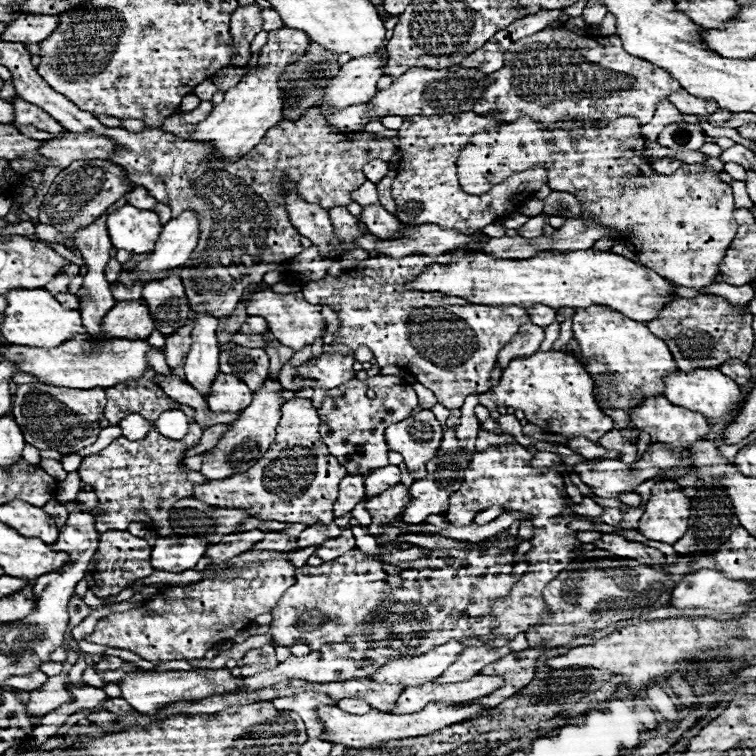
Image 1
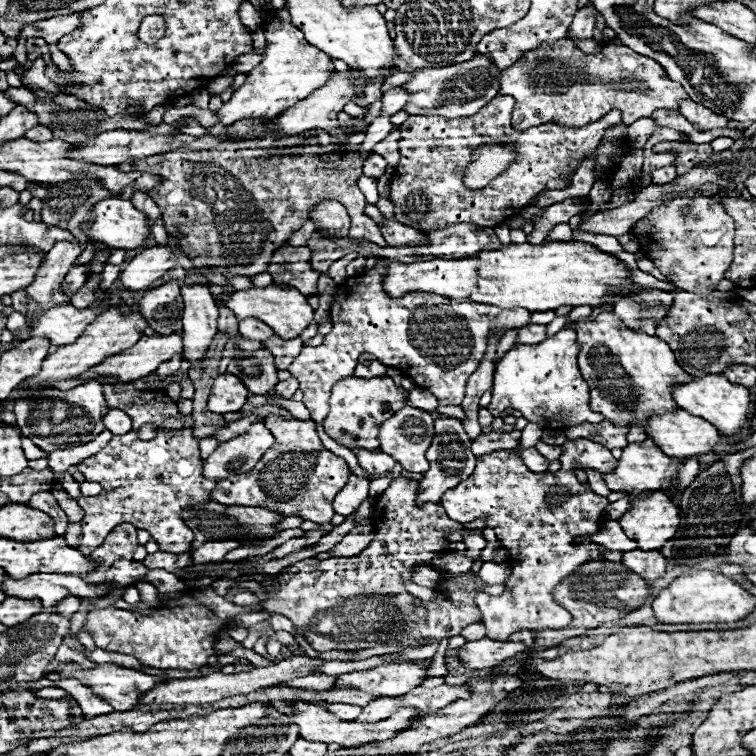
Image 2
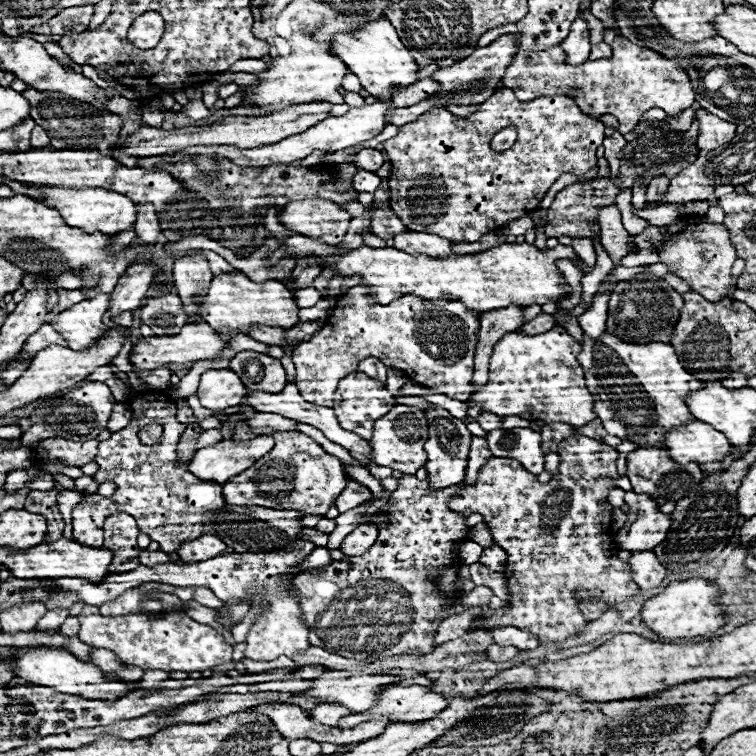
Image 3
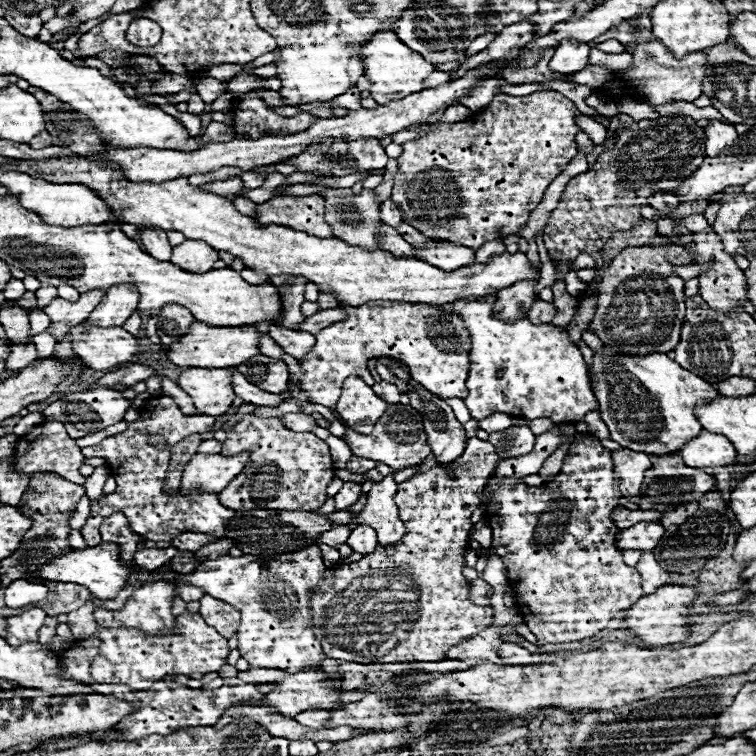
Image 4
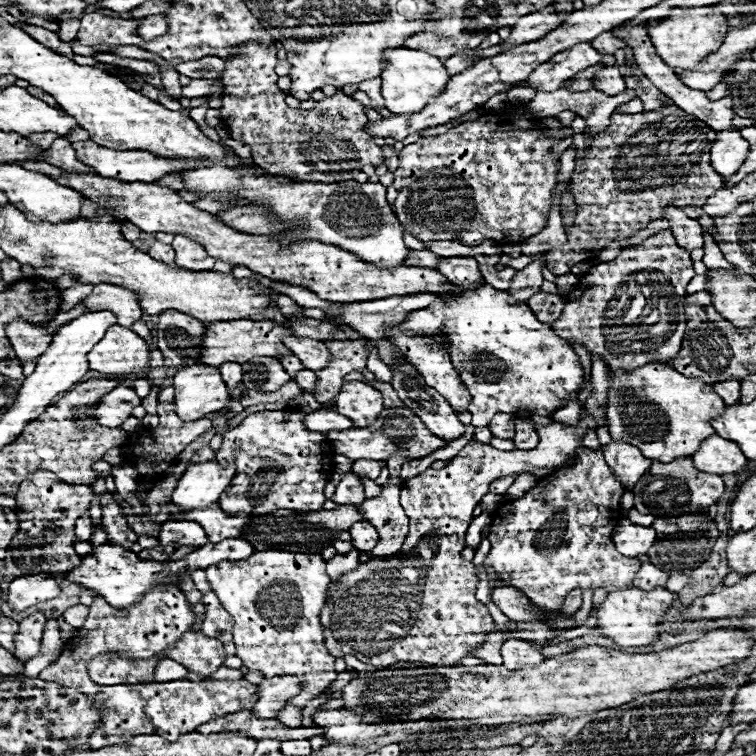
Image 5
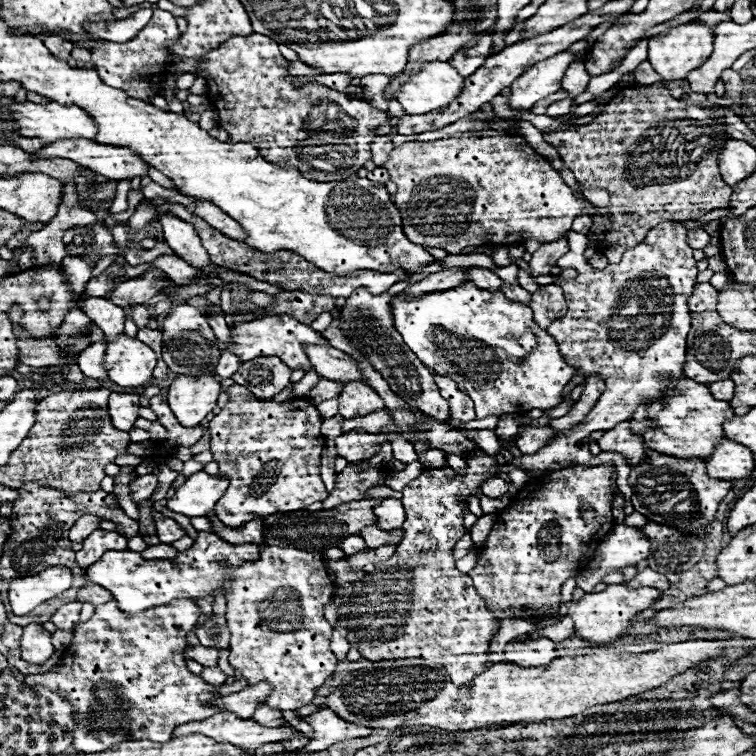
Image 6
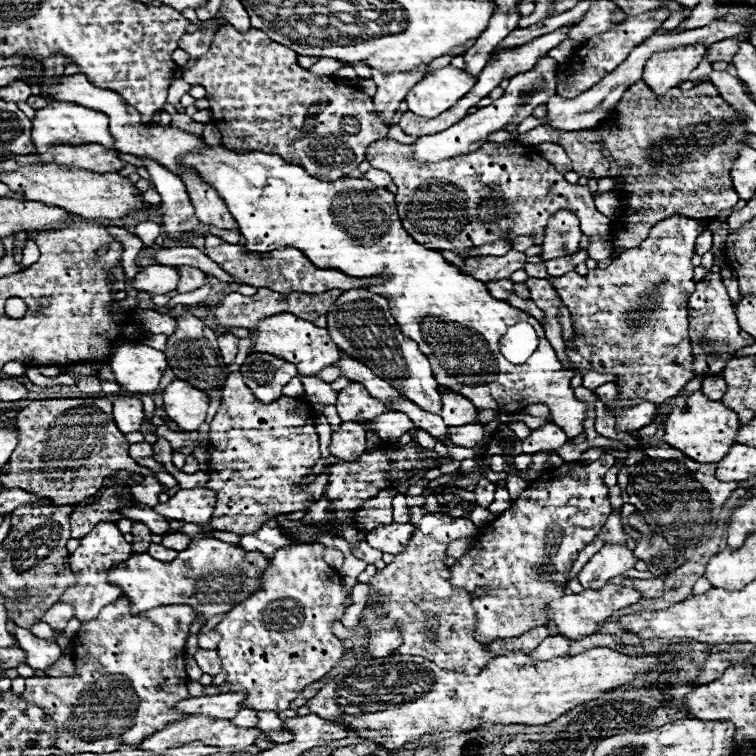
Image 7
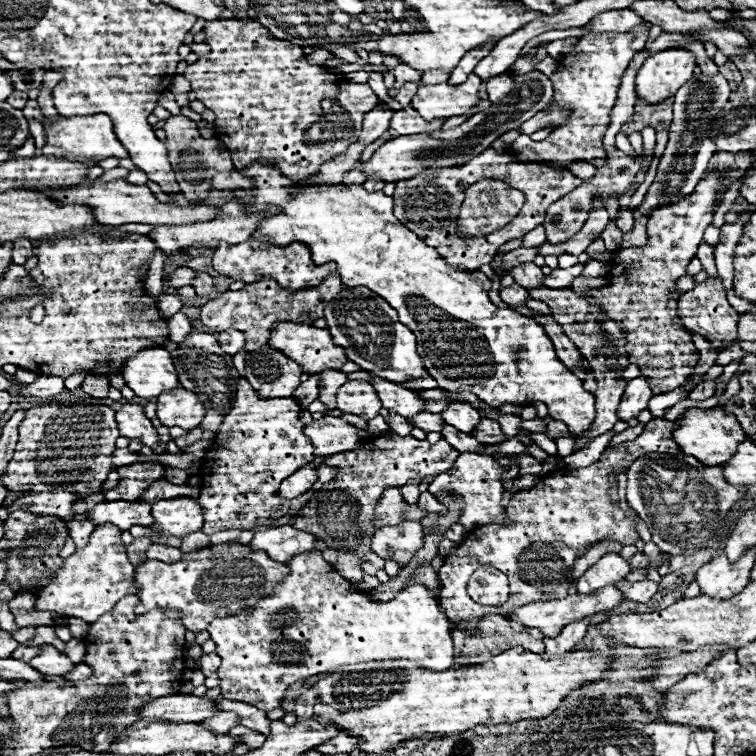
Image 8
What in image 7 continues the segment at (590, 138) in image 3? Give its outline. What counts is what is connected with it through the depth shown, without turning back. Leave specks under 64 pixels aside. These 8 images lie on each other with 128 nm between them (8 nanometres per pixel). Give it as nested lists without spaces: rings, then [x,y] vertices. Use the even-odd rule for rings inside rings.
[[[394,140],[372,142],[372,146],[366,150],[366,158],[372,168],[386,170],[398,186],[396,204],[402,226],[416,242],[428,248],[464,254],[464,250],[468,252],[482,244],[514,240],[518,236],[532,236],[536,244],[542,244],[544,226],[560,208],[576,212],[588,238],[610,234],[612,222],[596,210],[590,188],[566,182],[566,178],[532,146],[524,146],[520,142],[486,142],[472,154],[436,164],[416,164],[410,160],[410,156],[412,148]],[[492,194],[508,202],[510,210],[504,218],[480,222],[476,218],[476,206],[482,202],[482,198],[492,198]]]

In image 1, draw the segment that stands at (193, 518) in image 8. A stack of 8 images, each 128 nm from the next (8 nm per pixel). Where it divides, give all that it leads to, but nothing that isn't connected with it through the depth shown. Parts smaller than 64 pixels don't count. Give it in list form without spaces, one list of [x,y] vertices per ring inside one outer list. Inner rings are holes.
[[[264,406],[264,408],[250,408],[244,410],[242,416],[230,424],[230,430],[226,432],[226,436],[220,438],[220,442],[216,444],[214,450],[208,452],[208,456],[202,462],[202,474],[208,480],[224,480],[230,478],[232,474],[240,474],[246,472],[246,462],[250,460],[260,460],[264,456],[264,452],[270,448],[270,444],[274,442],[274,432],[280,420],[280,408],[272,408],[272,406]],[[266,412],[266,414],[264,414]],[[252,432],[272,432],[272,434],[252,434]]]

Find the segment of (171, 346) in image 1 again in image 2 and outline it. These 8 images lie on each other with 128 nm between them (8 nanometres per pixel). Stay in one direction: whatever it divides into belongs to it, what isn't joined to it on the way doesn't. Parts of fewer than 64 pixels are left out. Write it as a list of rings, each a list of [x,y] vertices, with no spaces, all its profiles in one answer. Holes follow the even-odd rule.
[[[172,358],[172,360],[168,360],[168,362],[164,362],[164,364],[160,364],[160,368],[158,368],[158,372],[154,372],[160,380],[162,378],[166,378],[166,376],[172,376],[178,368],[180,368],[180,364],[182,364],[182,358]]]

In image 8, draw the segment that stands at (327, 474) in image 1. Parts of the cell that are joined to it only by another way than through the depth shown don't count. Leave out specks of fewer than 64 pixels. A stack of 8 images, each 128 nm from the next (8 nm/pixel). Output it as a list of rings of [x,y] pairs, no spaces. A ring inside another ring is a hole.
[[[238,378],[236,398],[232,402],[230,414],[224,416],[220,430],[216,432],[216,438],[212,440],[202,466],[202,490],[198,496],[198,502],[204,512],[204,532],[208,536],[220,532],[220,530],[250,530],[256,524],[268,524],[270,518],[282,518],[282,516],[296,516],[296,512],[310,500],[308,494],[302,494],[294,500],[286,500],[276,496],[280,482],[294,474],[298,468],[306,466],[314,456],[308,438],[302,434],[302,422],[300,422],[300,406],[294,398],[260,398],[252,386],[244,378]]]

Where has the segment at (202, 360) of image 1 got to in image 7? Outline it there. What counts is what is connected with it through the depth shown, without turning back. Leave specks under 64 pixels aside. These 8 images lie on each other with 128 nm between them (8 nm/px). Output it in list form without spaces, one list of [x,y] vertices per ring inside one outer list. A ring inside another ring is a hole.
[[[140,158],[144,166],[150,172],[150,182],[154,182],[158,194],[162,196],[162,226],[168,238],[182,240],[190,236],[190,230],[196,228],[200,222],[194,216],[194,208],[188,200],[184,182],[180,176],[170,174],[170,170],[164,170],[164,166],[158,166],[158,162],[152,162],[150,158]]]

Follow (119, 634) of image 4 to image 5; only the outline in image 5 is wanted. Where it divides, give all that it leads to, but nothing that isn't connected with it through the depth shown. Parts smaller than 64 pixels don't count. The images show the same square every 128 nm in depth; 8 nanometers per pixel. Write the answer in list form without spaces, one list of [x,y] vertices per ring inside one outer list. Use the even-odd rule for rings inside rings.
[[[82,604],[70,606],[70,608],[62,614],[62,618],[64,618],[72,628],[80,628],[82,622],[86,620],[86,616],[88,616],[88,606],[82,606]],[[188,630],[188,634],[166,650],[166,658],[176,660],[190,672],[210,676],[224,664],[224,644],[202,632]],[[100,654],[100,658],[92,658],[88,662],[88,672],[90,678],[102,686],[140,684],[140,682],[152,682],[156,664],[158,664],[156,658],[130,662],[118,658],[116,654]]]

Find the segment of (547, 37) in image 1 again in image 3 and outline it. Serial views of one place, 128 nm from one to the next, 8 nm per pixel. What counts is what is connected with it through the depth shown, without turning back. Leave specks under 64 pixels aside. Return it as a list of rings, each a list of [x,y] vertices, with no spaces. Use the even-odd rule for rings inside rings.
[[[618,36],[612,44],[612,52],[614,56],[612,58],[602,58],[602,60],[594,60],[594,62],[584,62],[582,66],[568,66],[564,62],[566,54],[560,46],[552,46],[548,50],[540,50],[540,52],[526,52],[526,50],[520,50],[516,54],[516,58],[512,60],[512,64],[508,66],[504,78],[502,78],[502,84],[506,88],[512,88],[514,94],[520,98],[520,100],[532,100],[532,98],[538,98],[542,94],[568,94],[568,90],[580,90],[578,96],[574,96],[576,104],[580,106],[580,110],[592,118],[598,118],[602,114],[612,114],[618,118],[620,122],[620,128],[622,128],[622,134],[628,134],[636,122],[640,120],[640,116],[650,110],[650,108],[662,108],[668,116],[674,116],[678,114],[680,110],[686,110],[688,106],[692,106],[692,102],[696,100],[696,94],[694,94],[694,88],[690,84],[690,78],[688,74],[676,64],[676,60],[672,58],[664,58],[660,54],[656,54],[654,50],[648,50],[646,46],[634,46],[632,42],[624,40],[622,36]],[[508,126],[495,134],[491,141],[491,147],[493,150],[499,152],[508,150],[513,146],[516,138],[516,128],[514,126]]]

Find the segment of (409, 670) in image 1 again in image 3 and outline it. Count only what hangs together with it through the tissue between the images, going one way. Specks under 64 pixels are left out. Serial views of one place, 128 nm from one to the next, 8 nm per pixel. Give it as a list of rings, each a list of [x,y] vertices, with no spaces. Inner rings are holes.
[[[326,670],[312,680],[312,688],[300,692],[304,698],[320,698],[322,704],[340,704],[352,712],[364,712],[376,704],[376,690],[384,684],[398,682],[398,676],[386,674],[348,674],[344,670]]]

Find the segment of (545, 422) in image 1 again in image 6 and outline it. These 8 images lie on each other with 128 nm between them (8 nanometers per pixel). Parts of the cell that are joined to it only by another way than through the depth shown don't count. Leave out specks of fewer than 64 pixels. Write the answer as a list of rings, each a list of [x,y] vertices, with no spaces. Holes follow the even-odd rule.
[[[462,282],[456,288],[414,298],[396,294],[390,298],[390,306],[394,326],[402,334],[406,346],[424,362],[424,366],[440,376],[452,378],[458,388],[472,398],[476,418],[560,406],[562,390],[576,374],[576,370],[564,362],[556,340],[534,322],[532,310],[524,304],[510,302],[502,292],[490,294],[472,282]],[[526,328],[538,336],[538,348],[528,354],[522,364],[512,364],[506,358],[502,342],[506,334],[520,336]]]

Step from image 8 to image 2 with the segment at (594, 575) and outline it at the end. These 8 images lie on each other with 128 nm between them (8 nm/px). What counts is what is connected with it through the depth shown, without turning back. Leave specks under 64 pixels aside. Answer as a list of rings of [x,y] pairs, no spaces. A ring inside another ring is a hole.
[[[658,492],[656,496],[630,500],[632,508],[620,518],[620,524],[628,538],[636,540],[640,550],[660,550],[666,540],[674,538],[680,518],[678,506],[668,496]]]

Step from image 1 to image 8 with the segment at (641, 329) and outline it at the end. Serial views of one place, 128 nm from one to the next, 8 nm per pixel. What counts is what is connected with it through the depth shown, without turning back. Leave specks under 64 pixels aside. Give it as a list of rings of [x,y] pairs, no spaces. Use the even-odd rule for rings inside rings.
[[[722,408],[710,410],[688,410],[680,418],[680,426],[674,430],[674,440],[684,454],[698,458],[704,466],[722,466],[736,454],[738,444],[746,440],[744,430],[740,428],[736,416],[726,414]]]

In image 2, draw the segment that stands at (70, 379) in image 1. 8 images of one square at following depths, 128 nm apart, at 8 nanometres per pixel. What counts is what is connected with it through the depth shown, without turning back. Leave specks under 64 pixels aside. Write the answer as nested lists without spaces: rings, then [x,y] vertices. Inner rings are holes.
[[[182,334],[144,336],[136,342],[136,346],[122,350],[120,354],[106,358],[100,366],[88,370],[86,378],[106,374],[106,376],[118,376],[122,382],[132,382],[156,372],[156,368],[162,362],[182,352],[184,352]]]

